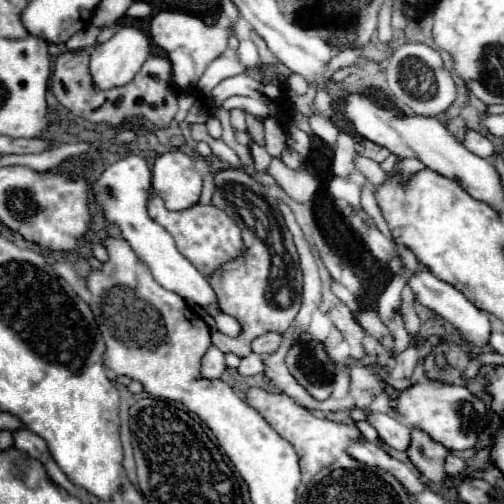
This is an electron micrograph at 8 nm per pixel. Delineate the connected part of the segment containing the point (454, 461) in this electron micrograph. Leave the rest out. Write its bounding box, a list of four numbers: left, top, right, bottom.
[445,454,465,476]

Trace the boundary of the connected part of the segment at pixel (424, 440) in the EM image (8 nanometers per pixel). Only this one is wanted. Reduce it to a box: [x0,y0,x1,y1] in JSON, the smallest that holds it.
[407,428,451,486]

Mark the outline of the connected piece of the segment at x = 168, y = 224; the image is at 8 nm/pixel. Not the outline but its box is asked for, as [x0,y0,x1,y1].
[147,194,243,276]

